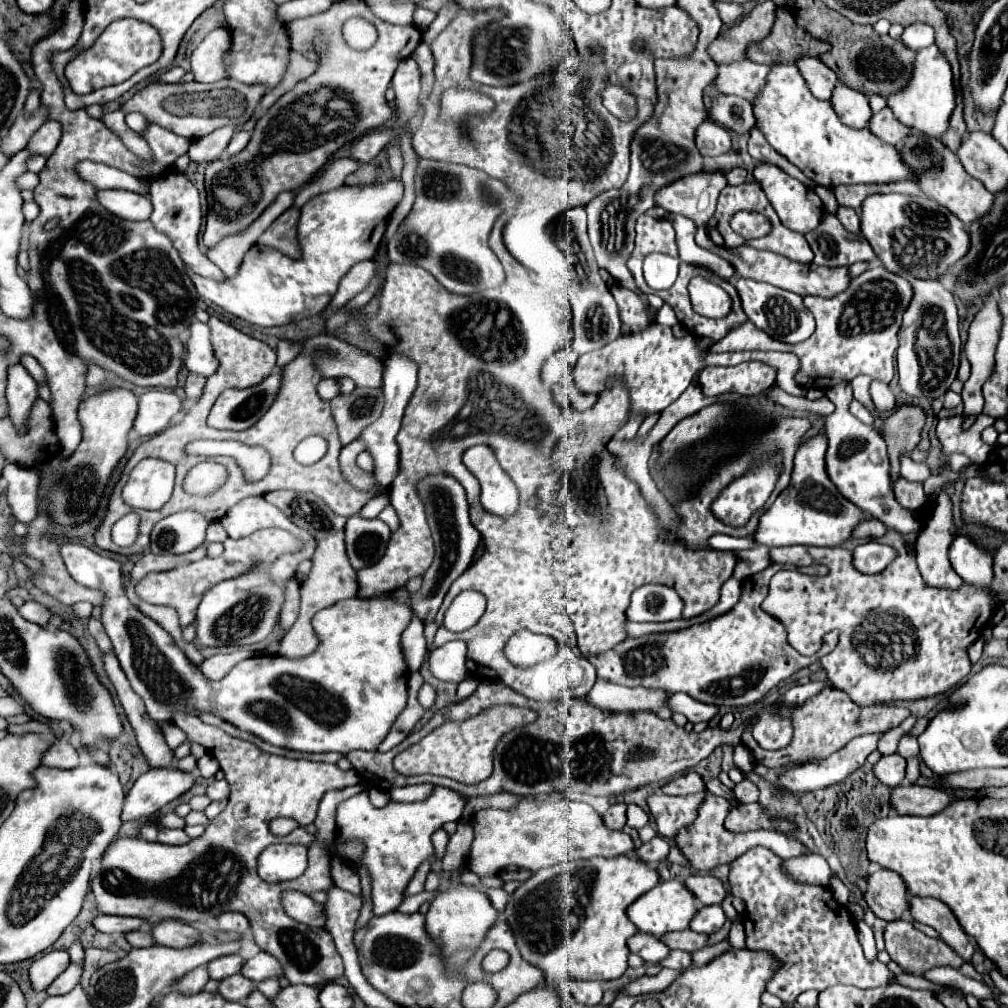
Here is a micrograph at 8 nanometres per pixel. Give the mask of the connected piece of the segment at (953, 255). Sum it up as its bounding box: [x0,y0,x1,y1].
[861,194,969,280]

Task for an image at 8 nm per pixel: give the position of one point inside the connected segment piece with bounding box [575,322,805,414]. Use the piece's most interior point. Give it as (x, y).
(658, 367)

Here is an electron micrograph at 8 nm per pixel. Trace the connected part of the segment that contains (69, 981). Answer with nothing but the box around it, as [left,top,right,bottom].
[47,964,83,996]

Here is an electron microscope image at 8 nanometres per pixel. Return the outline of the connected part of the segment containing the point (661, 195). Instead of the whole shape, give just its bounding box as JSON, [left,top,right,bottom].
[657,172,725,227]

